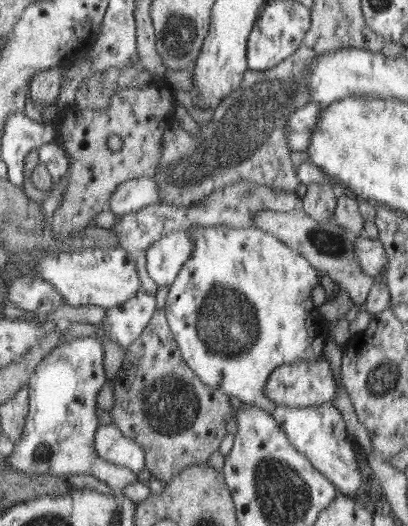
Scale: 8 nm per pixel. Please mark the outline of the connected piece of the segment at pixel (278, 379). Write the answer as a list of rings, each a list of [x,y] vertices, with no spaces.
[[[326,358],[322,362],[308,362],[302,365],[294,362],[279,366],[272,373],[271,380],[268,381],[268,399],[278,406],[293,406],[296,408],[330,406],[339,390],[340,386],[336,384],[334,374],[332,374]]]

